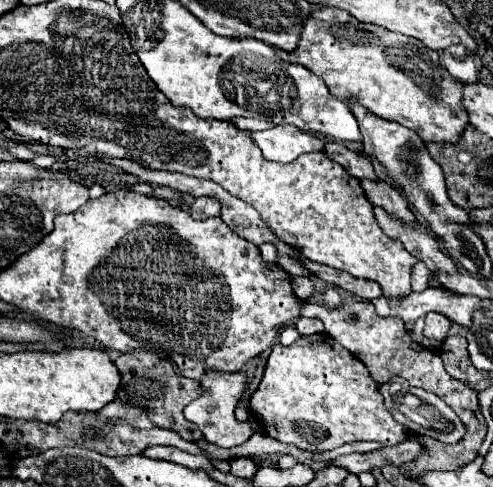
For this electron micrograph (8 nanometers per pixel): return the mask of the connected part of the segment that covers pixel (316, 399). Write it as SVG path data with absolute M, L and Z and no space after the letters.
M321 334L301 336L291 346L273 344L273 350L267 358L265 374L253 392L251 400L251 414L255 414L261 420L261 430L279 440L281 444L293 444L301 450L309 452L327 452L335 450L347 442L355 440L377 440L383 446L393 446L401 440L405 440L403 424L395 422L389 410L383 404L383 396L377 390L377 382L371 378L367 366L363 360L343 348L337 340Z

